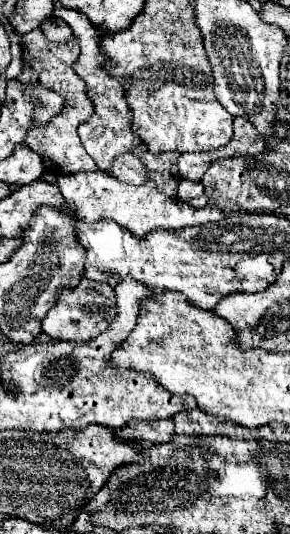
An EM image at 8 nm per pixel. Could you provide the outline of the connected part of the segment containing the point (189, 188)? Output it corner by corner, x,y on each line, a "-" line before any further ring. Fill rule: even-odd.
182,179
180,185
178,185
178,199
182,199
182,201
188,201
188,199
194,199
194,197
200,197
202,193
204,193
202,183
194,183
194,181

